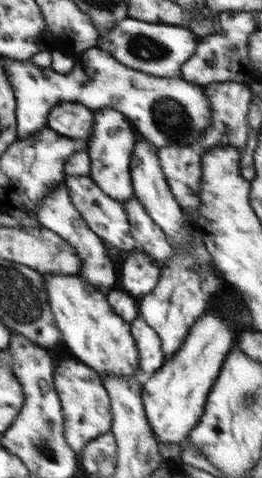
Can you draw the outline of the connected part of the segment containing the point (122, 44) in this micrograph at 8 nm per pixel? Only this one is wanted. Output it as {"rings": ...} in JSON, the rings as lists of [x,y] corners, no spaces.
{"rings":[[[128,16],[124,20],[119,20],[104,37],[99,37],[95,47],[108,52],[117,61],[124,60],[128,68],[151,73],[152,76],[181,78],[182,66],[198,50],[200,39],[190,28],[164,23],[150,24],[148,21],[136,20],[135,17]]]}

